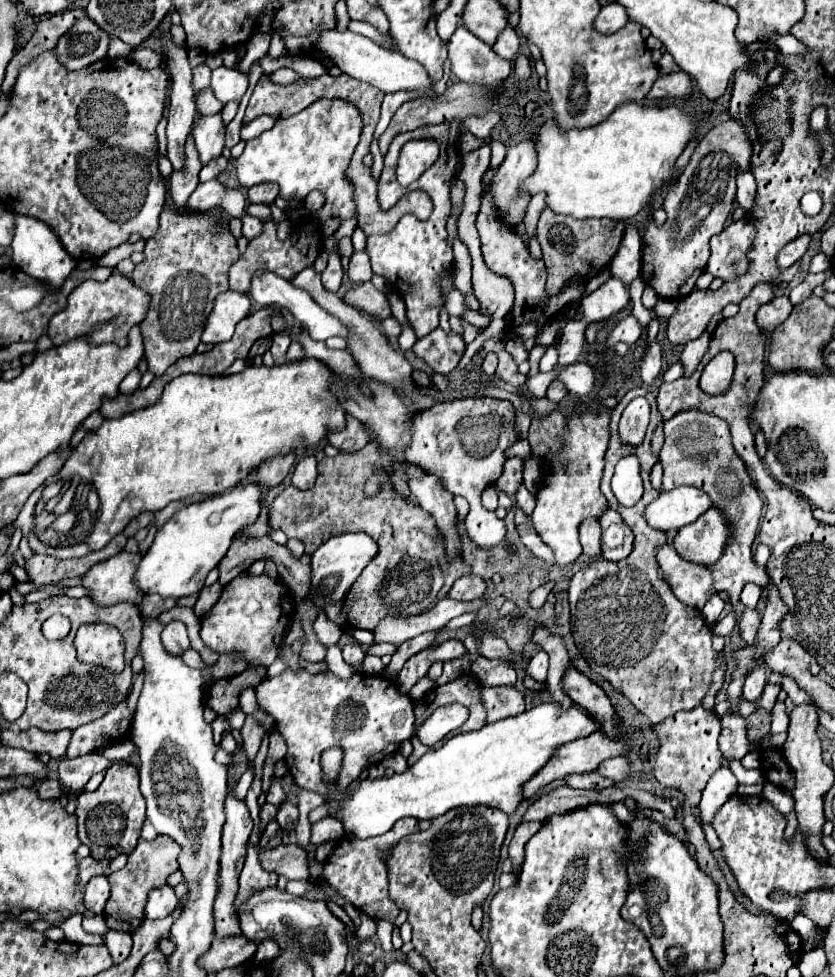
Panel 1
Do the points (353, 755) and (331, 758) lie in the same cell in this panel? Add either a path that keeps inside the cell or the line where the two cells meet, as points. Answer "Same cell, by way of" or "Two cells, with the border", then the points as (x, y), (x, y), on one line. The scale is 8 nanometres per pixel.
Two cells, with the border (328, 786), (325, 775), (322, 773), (320, 759), (322, 753), (333, 746), (340, 746), (343, 749), (343, 767), (339, 774), (338, 785)

